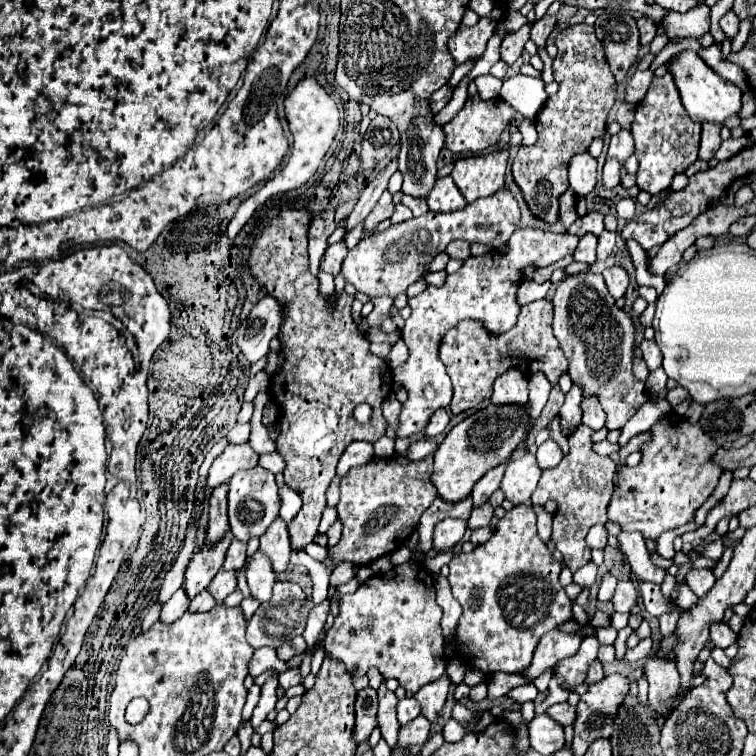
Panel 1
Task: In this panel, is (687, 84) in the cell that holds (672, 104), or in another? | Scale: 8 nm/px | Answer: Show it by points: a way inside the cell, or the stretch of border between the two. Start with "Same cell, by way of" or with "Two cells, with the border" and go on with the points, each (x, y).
Two cells, with the border (669, 71), (673, 74), (686, 112), (688, 112), (694, 122), (701, 123)

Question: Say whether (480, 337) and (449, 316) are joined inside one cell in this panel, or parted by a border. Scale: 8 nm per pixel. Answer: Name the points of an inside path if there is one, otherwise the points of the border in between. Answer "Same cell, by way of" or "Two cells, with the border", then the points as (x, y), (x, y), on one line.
Two cells, with the border (441, 344), (444, 336), (449, 331), (452, 331), (452, 328), (455, 328), (462, 320), (467, 319), (479, 320), (494, 334), (501, 334), (507, 331)

